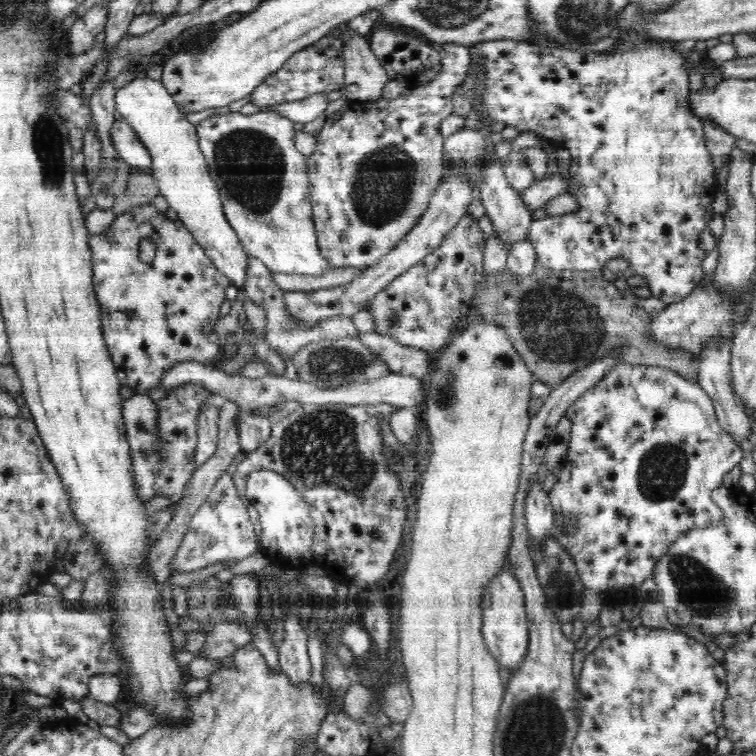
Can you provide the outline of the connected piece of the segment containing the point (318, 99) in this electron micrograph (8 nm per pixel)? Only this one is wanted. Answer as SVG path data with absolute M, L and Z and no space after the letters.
M314 93L300 101L273 105L270 107L272 109L270 111L274 111L278 115L292 120L292 122L306 124L320 117L329 104L331 103L328 102L328 93Z

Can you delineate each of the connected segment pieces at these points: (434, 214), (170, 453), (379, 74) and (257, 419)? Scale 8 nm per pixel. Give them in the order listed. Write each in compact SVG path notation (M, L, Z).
M452 173L449 177L444 177L439 182L436 190L432 193L426 212L421 216L418 224L404 237L394 250L385 254L380 262L368 267L354 280L342 286L334 288L322 288L312 291L286 291L284 301L290 315L307 326L312 328L320 320L328 320L332 316L354 316L358 312L366 311L369 302L382 290L391 280L400 276L405 270L414 266L417 262L422 262L437 246L442 244L442 240L448 231L454 228L458 221L468 213L468 206L476 197L476 190L472 189L470 179L466 179L462 173Z
M187 383L174 387L166 398L156 402L158 405L158 429L159 429L159 446L161 450L156 453L140 453L132 451L132 475L138 487L138 497L144 502L148 502L155 496L166 496L170 498L172 504L176 504L185 491L187 482L190 480L192 473L199 467L195 461L195 452L198 446L197 436L197 416L202 403L212 403L214 392L209 392L203 386L196 383Z
M344 22L337 27L335 34L338 35L344 45L345 76L342 88L343 97L348 101L378 101L382 99L382 90L390 77L380 64L376 55L372 52L370 43L364 35L348 31L348 23Z
M240 409L237 412L236 426L242 450L246 453L258 450L272 436L272 423L266 414L250 413Z

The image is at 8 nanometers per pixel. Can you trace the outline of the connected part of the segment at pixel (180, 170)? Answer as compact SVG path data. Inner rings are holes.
M150 77L132 79L116 91L116 110L136 131L136 135L152 157L152 175L179 221L191 232L212 264L237 289L243 288L248 270L248 254L236 231L230 226L220 200L220 192L209 175L207 162L199 149L194 124L180 112L161 80Z

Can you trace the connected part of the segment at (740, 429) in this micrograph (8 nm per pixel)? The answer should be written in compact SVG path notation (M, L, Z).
M726 340L726 342L712 342L708 346L701 348L700 360L698 360L698 384L708 397L712 399L712 404L715 408L715 413L720 425L723 426L723 430L733 436L740 436L746 442L755 440L755 433L753 431L753 422L749 416L745 413L744 405L738 399L738 395L734 393L732 389L731 380L731 347L733 340Z

